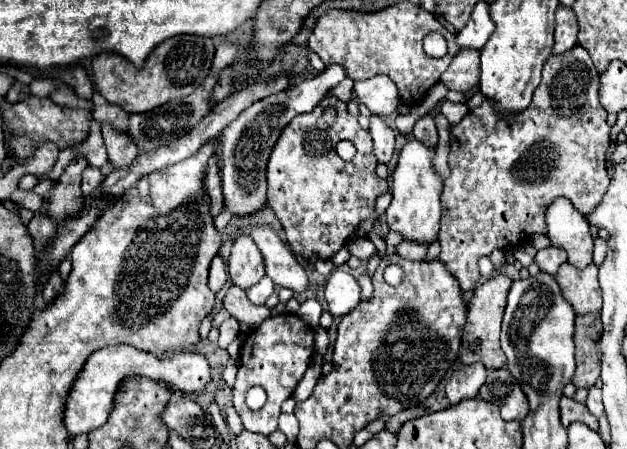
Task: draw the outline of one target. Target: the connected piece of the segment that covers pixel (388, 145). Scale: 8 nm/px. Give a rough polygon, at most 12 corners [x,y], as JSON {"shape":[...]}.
{"shape":[[375,114],[369,132],[377,160],[389,164],[395,132]]}

